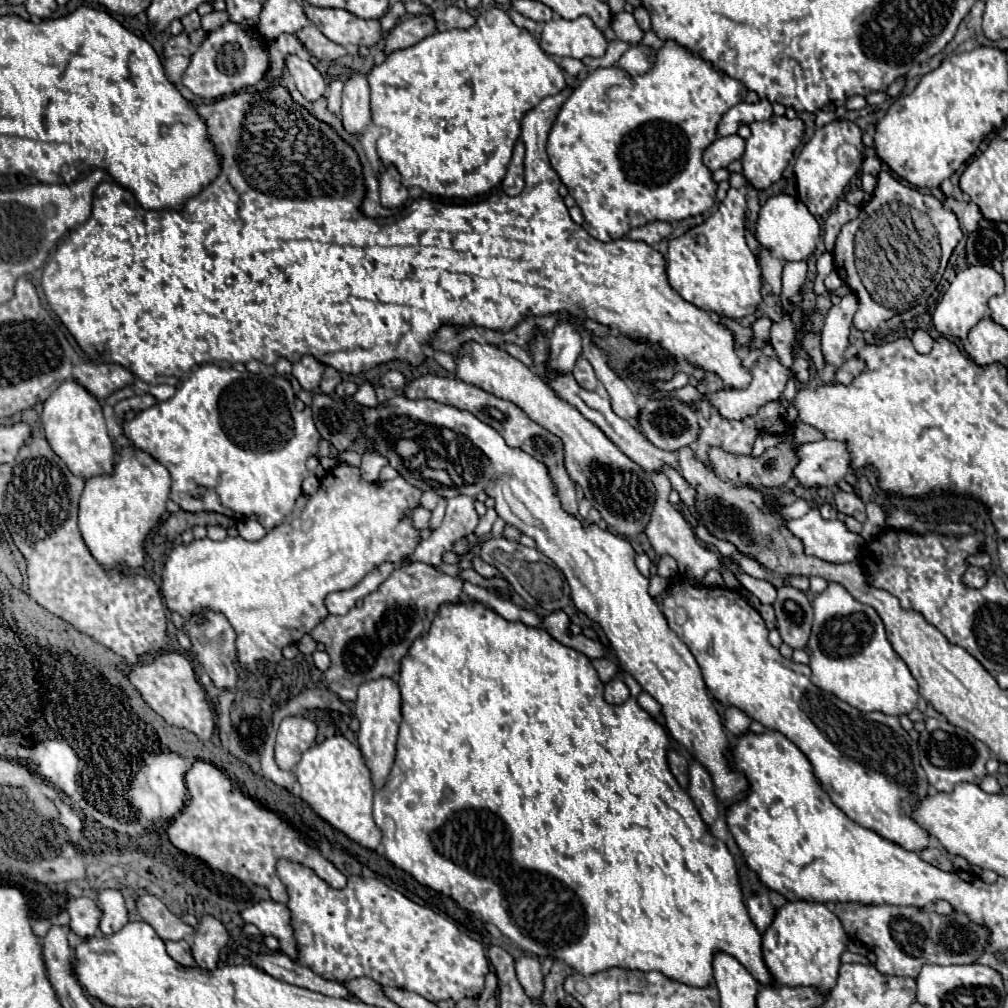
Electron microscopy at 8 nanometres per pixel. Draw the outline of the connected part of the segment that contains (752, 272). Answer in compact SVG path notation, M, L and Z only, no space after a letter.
M729 188L725 200L715 208L715 212L707 214L703 224L669 240L667 278L671 288L693 306L717 312L725 318L743 318L753 314L761 304L761 270L745 242L745 210L745 196L739 190Z

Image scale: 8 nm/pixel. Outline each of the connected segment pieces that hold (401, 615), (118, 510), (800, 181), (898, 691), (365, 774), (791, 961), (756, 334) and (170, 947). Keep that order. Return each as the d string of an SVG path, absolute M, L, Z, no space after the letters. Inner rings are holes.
M413 562L405 568L395 570L379 590L365 596L361 608L351 608L345 616L329 614L311 632L315 642L325 644L325 652L331 658L331 666L325 672L329 688L343 700L353 702L357 696L357 686L377 678L397 678L399 658L407 654L411 642L427 634L431 618L437 614L439 606L445 602L461 600L463 580L457 576L447 576L429 564Z
M123 446L113 474L85 480L85 490L79 502L79 530L83 534L89 552L93 554L93 558L101 568L121 570L121 568L141 568L145 564L145 538L151 532L151 528L159 522L159 518L167 512L165 502L169 498L169 486L171 476L167 468L161 466L157 460L153 460L149 454L133 446Z
M835 120L819 128L813 138L803 146L801 154L795 160L795 178L797 192L801 202L815 216L823 216L839 200L847 182L857 174L863 162L863 130L849 120Z
M831 582L821 594L815 596L813 600L813 610L815 610L815 620L813 620L813 630L809 644L805 652L809 654L809 666L813 670L811 682L819 686L821 690L837 696L839 700L847 702L849 706L861 710L861 712L883 712L891 716L901 716L909 714L913 708L925 712L925 700L917 692L917 682L913 674L909 672L907 664L901 660L901 656L893 650L891 642L885 638L885 628L879 618L879 614L871 608L855 600L841 584Z
M335 734L311 746L295 766L301 784L301 798L331 826L347 834L357 844L375 850L381 844L381 830L373 820L373 784L361 750L345 736Z
M789 902L777 910L773 924L763 934L763 960L769 968L773 982L779 986L813 986L821 994L837 984L839 958L847 948L847 934L839 926L839 918L827 910L825 904Z
M765 316L757 318L755 324L753 324L753 338L751 338L749 346L743 346L743 348L749 350L753 344L755 344L755 346L763 346L763 342L769 338L769 328L771 328L771 324L773 324L773 322L771 322L769 318L765 318Z
M167 940L165 944L167 944L167 952L171 954L171 958L177 960L179 964L183 964L183 966L193 966L195 964L195 960L191 956L191 948L189 948L189 944L185 940L181 940L181 942Z

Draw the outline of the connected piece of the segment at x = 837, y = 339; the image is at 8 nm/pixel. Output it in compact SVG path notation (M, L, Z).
M849 292L841 298L837 306L831 306L829 314L825 316L825 326L821 332L821 350L825 364L833 366L835 370L839 370L845 360L843 356L849 346L849 330L855 310L857 310L857 296Z

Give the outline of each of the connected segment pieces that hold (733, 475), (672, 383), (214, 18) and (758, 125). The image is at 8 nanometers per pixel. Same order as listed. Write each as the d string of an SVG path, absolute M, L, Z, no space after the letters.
M799 422L797 432L793 434L791 442L781 442L781 444L777 444L773 448L767 448L757 458L753 458L751 454L731 454L731 452L727 452L723 448L709 448L707 456L713 462L715 472L721 478L727 478L731 482L747 482L747 484L751 484L755 488L761 488L761 486L765 486L765 488L777 488L777 486L783 486L791 478L793 468L799 464L799 456L797 456L795 448L801 446L801 444L805 444L805 442L817 442L817 440L823 440L823 438L825 438L825 434L821 430L817 430L817 428L809 426L809 424Z
M679 372L679 374L675 374L673 380L669 380L669 382L657 382L655 386L663 386L663 390L675 390L675 388L685 386L685 384L689 384L689 374Z
M211 12L207 16L201 16L201 28L205 32L213 32L219 26L223 26L227 22L227 14L225 12Z
M771 116L769 120L763 122L751 122L751 136L747 138L747 146L745 146L745 154L743 154L743 174L745 178L757 188L769 188L773 182L777 182L785 170L785 166L789 164L789 160L793 158L797 146L801 144L805 134L805 124L801 118L793 118L789 120L787 116Z

